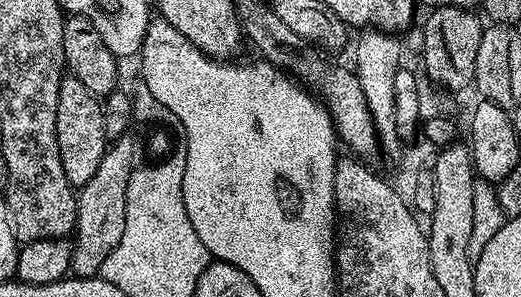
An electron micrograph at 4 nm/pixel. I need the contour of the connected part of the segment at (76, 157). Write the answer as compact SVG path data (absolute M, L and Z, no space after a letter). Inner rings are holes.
M66 74L60 82L60 98L56 102L56 142L60 146L60 163L64 165L64 178L75 186L81 186L96 174L100 158L104 158L108 137L104 130L102 100L80 82L80 78Z

